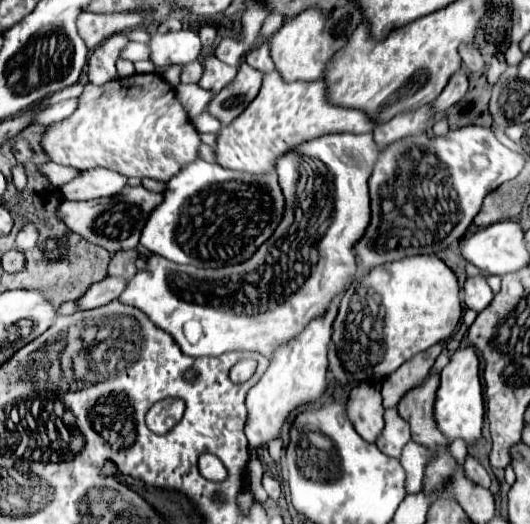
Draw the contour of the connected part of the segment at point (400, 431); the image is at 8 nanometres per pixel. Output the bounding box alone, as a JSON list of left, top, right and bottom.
[377,408,411,458]

